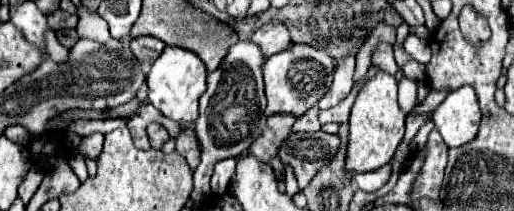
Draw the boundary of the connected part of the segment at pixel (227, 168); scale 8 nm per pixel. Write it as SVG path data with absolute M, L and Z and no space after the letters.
M228 158L218 162L210 180L212 191L218 195L223 195L227 191L230 178L234 175L237 158Z

